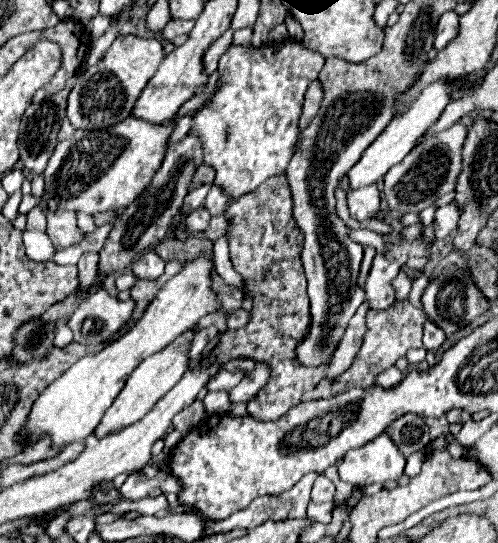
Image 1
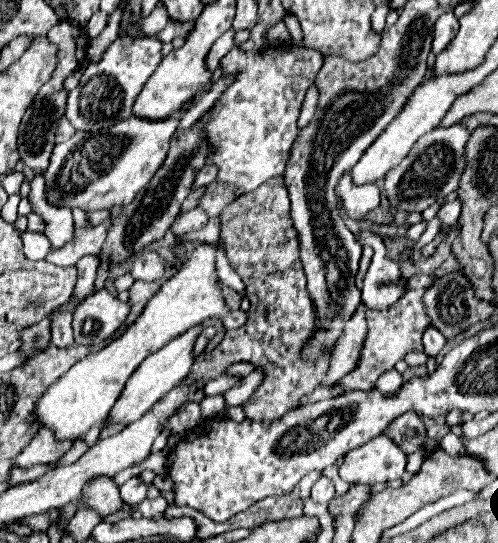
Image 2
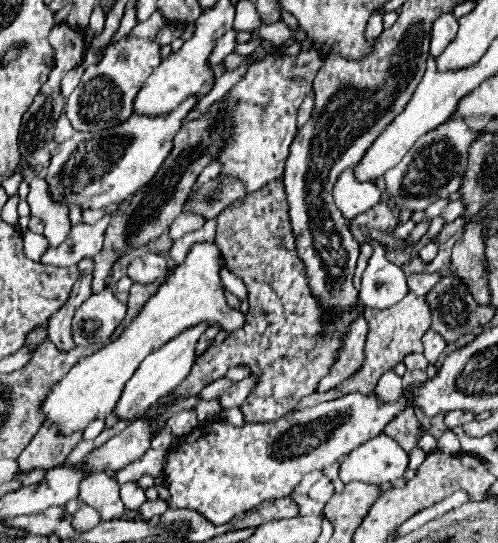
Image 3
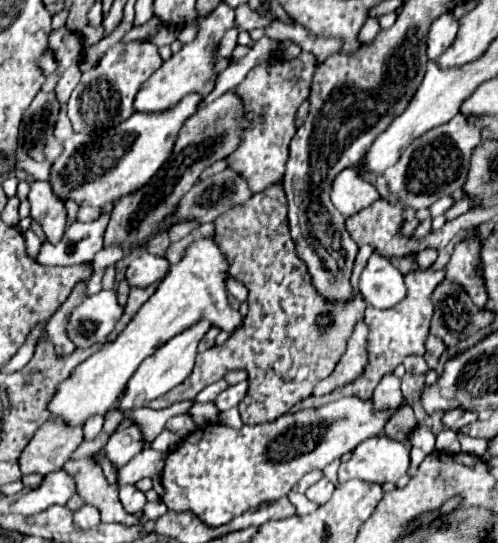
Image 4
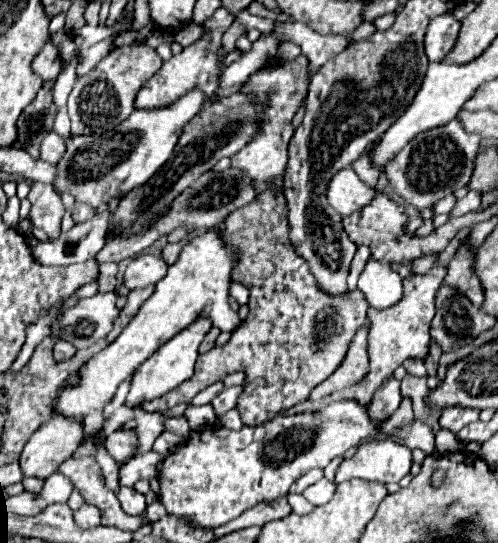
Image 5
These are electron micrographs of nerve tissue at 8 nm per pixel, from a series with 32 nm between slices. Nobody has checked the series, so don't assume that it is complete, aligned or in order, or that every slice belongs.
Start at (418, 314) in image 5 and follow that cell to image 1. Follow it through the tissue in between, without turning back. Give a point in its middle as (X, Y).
(390, 334)

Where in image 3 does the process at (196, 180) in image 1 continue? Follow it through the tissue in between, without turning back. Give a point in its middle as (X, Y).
(209, 174)

